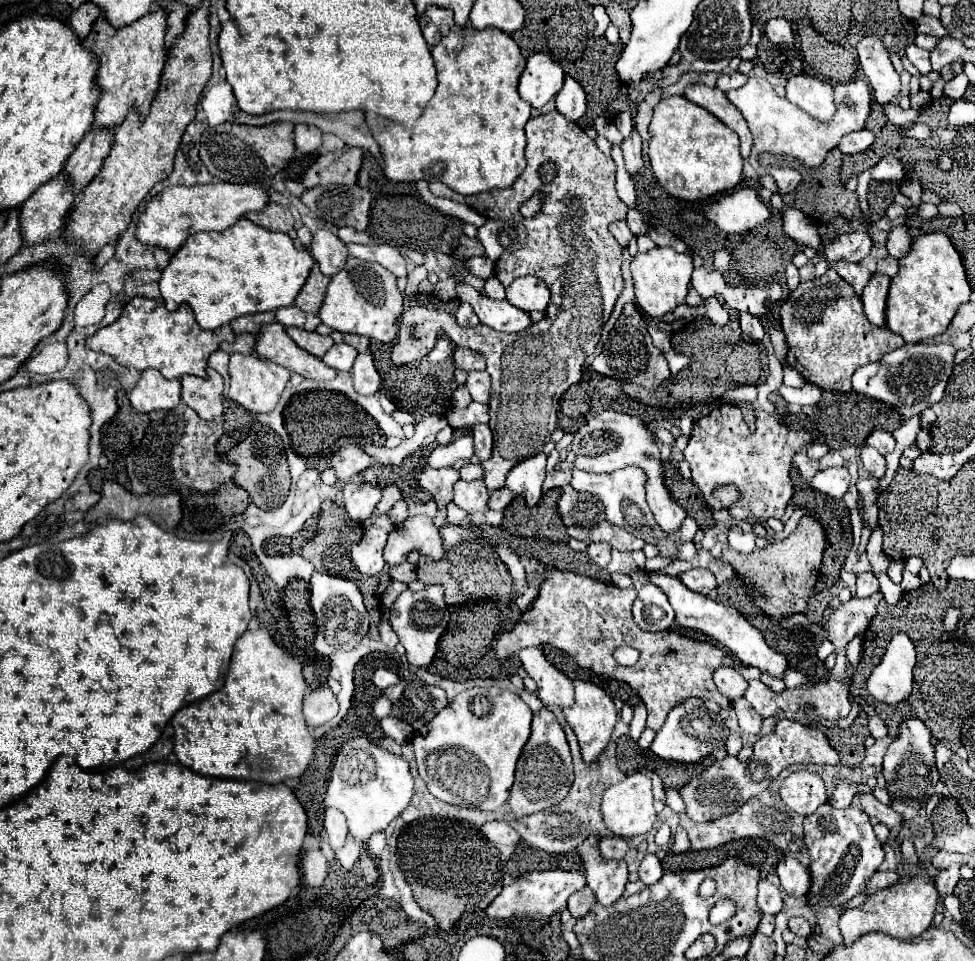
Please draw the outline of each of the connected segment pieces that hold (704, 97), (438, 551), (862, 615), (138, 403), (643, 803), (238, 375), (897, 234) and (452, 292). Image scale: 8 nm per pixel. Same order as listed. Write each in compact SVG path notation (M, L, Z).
M690 84L684 88L684 96L688 96L690 102L706 108L714 116L718 116L728 128L732 128L740 136L742 144L742 158L748 160L750 146L752 146L752 134L748 130L748 124L740 110L726 98L726 94L720 88L710 88L706 84Z
M428 516L408 518L404 520L402 530L394 528L392 532L388 532L384 560L390 566L402 564L406 562L408 554L414 550L419 550L420 555L428 556L433 560L440 560L440 556L444 554L438 528Z
M876 592L868 598L852 598L844 604L838 604L836 610L830 612L826 626L826 638L832 642L834 650L842 650L856 634L864 634L872 616L876 614L876 606L882 600L882 592Z
M144 370L128 394L136 412L170 410L180 404L180 380L166 380L158 370Z
M634 772L630 776L626 776L622 782L610 786L604 792L602 798L602 816L604 816L604 824L610 830L610 834L614 836L642 836L648 834L652 830L652 824L656 820L656 810L652 806L654 796L652 796L652 782L648 776Z
M232 354L230 356L230 390L228 390L228 396L234 402L242 404L250 414L270 412L278 404L278 398L284 392L288 380L290 380L290 372L272 360L264 360L256 354Z
M894 226L892 232L888 234L888 254L892 258L902 258L908 250L910 250L910 244L912 244L912 238L908 236L908 226Z
M449 277L446 280L439 281L433 290L435 297L442 301L449 301L457 297L456 293L457 281L453 277Z

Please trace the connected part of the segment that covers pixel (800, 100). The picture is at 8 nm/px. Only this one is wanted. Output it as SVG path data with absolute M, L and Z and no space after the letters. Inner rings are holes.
M790 76L786 82L786 98L822 122L832 120L836 112L832 86L814 76Z

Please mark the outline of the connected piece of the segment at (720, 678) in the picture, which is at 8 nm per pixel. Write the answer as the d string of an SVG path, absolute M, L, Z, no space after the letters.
M716 668L716 672L712 674L712 680L714 680L716 688L728 700L734 700L734 698L744 696L744 690L748 686L748 682L734 668Z

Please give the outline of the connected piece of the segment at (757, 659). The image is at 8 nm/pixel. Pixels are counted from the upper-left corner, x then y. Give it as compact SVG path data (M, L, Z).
M652 572L650 574L652 584L656 584L670 600L674 612L676 612L676 622L684 628L692 628L692 630L700 630L706 636L718 640L720 644L724 644L724 648L728 648L732 654L736 654L736 658L742 664L748 666L756 666L762 672L768 672L774 678L784 678L784 672L790 668L788 660L784 654L774 652L762 638L762 634L736 610L724 604L718 604L710 598L706 598L704 594L696 594L692 590L688 590L676 576L668 576L668 574L660 574L660 572Z

